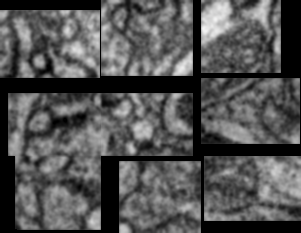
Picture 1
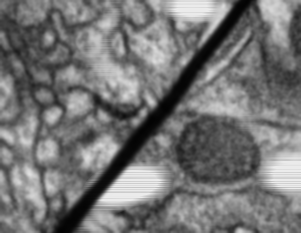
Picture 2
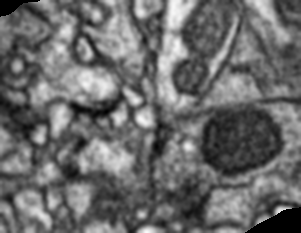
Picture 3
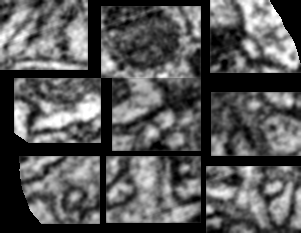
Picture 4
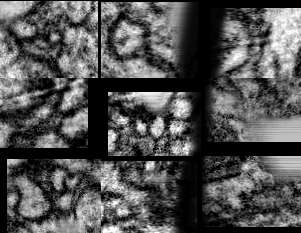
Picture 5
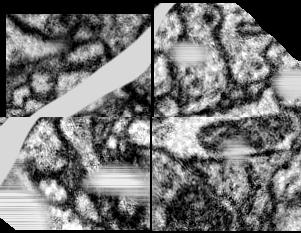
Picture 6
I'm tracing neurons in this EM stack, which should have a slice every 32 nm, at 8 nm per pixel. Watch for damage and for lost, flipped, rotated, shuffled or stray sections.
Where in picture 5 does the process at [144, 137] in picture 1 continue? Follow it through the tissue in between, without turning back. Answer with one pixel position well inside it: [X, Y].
[176, 128]

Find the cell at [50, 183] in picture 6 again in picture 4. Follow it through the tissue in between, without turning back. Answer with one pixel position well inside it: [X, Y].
[278, 97]

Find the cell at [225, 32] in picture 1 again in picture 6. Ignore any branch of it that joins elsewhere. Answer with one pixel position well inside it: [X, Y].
[250, 124]

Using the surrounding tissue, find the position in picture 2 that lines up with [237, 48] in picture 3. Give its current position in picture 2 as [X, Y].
[240, 61]

